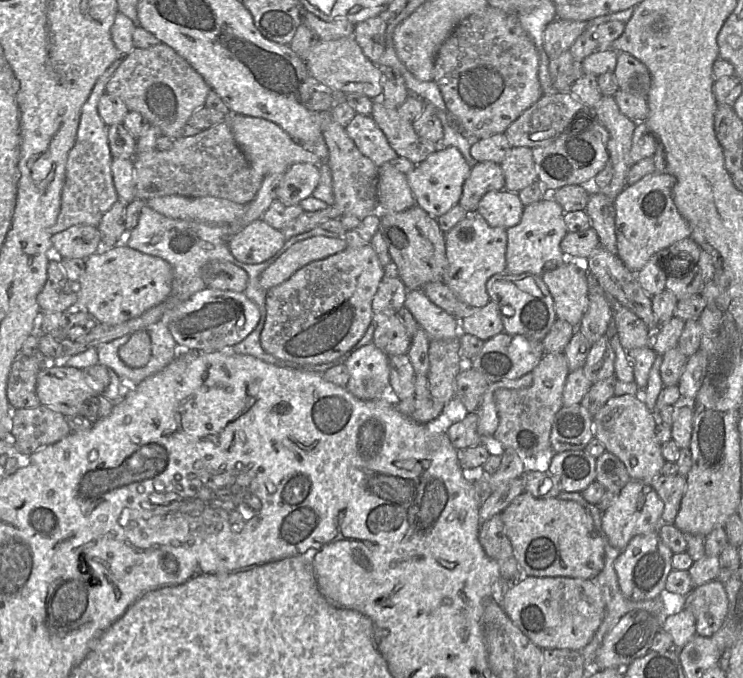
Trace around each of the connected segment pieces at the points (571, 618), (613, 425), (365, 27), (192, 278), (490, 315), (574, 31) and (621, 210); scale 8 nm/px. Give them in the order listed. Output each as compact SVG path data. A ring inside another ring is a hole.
M524 575L507 587L501 605L512 622L542 650L582 651L605 615L604 598L594 579Z
M614 395L593 416L594 436L606 451L614 454L625 465L632 480L650 482L661 475L665 459L657 439L656 419L646 404L633 395Z
M380 16L359 22L354 28L353 36L357 44L365 56L377 66L386 48L386 29L387 22Z
M144 206L139 215L137 225L130 230L128 238L121 241L122 245L159 257L169 263L173 271L170 297L177 298L180 303L192 296L204 286L201 268L212 260L229 262L244 270L249 276L249 267L258 264L244 264L237 261L230 253L227 241L231 236L229 225L211 224L195 220L173 219L166 217L148 206Z
M489 302L480 309L473 309L460 321L460 333L475 336L482 341L504 332L503 322L498 306Z
M555 18L546 27L544 50L549 60L554 60L563 52L570 50L588 22Z
M655 172L625 186L614 199L617 256L634 273L638 273L653 255L691 236L688 223L673 201L675 182L672 175Z

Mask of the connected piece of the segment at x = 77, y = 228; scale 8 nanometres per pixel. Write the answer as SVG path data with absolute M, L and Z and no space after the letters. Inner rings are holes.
M75 225L52 234L51 242L53 256L87 259L101 249L101 234L96 226Z

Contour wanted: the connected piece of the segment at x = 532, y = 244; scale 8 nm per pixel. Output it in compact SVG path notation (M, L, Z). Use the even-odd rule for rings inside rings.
M543 198L524 207L520 222L508 229L506 272L512 275L534 274L541 277L545 272L561 266L567 257L562 253L560 243L567 234L564 210L554 198Z

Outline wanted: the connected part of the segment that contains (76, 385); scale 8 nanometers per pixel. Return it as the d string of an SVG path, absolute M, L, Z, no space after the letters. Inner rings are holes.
M46 362L37 376L36 393L42 405L64 416L84 415L88 402L98 395L82 369Z

